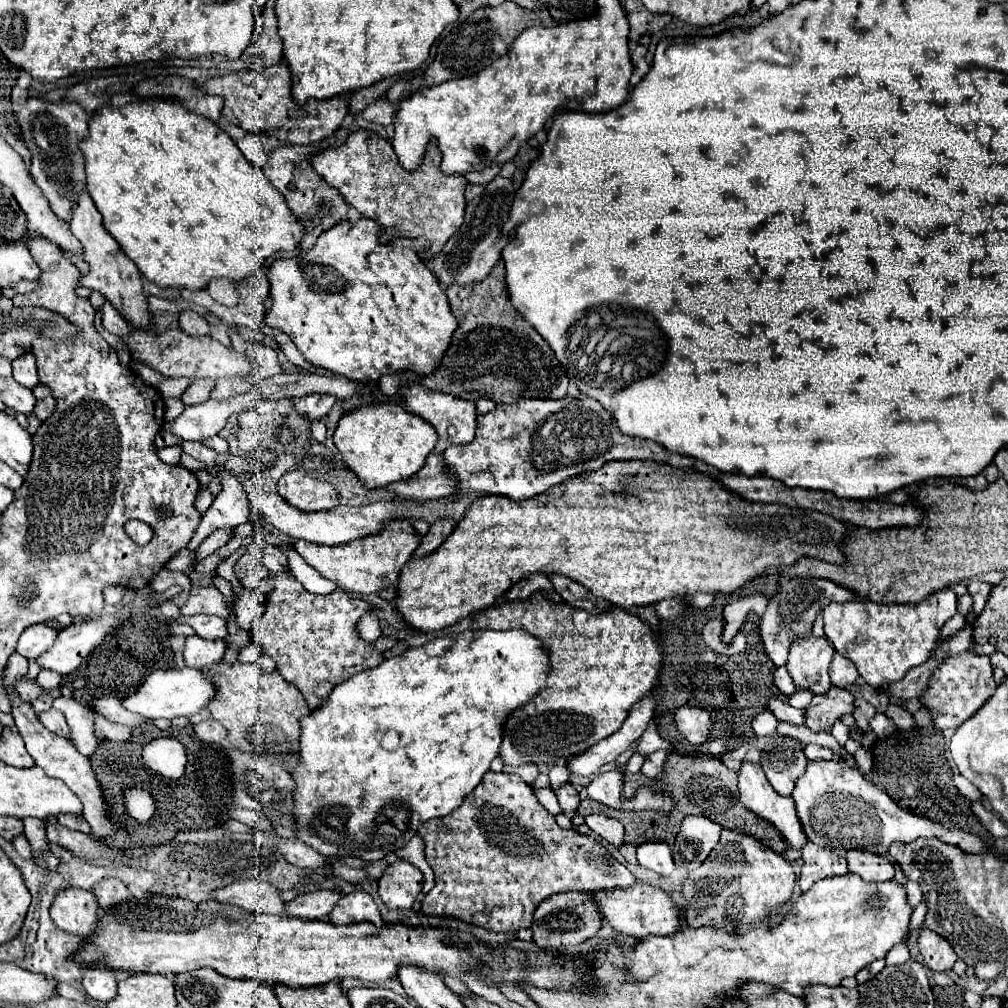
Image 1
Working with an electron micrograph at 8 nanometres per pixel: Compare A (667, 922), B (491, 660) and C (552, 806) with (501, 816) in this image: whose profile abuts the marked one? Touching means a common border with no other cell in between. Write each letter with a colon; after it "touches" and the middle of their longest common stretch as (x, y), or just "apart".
A: touches (616, 887)
B: touches (455, 808)
C: touches (542, 805)

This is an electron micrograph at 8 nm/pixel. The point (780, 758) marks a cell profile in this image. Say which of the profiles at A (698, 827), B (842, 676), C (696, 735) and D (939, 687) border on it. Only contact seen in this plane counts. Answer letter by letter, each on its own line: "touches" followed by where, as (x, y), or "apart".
A: apart
B: apart
C: apart
D: apart

